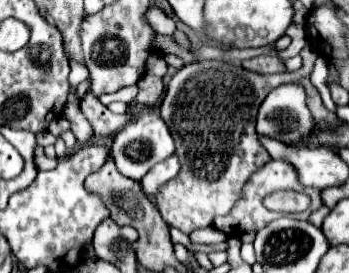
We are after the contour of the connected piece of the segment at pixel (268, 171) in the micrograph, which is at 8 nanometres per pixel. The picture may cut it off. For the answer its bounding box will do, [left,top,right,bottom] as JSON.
[215,159,323,237]

